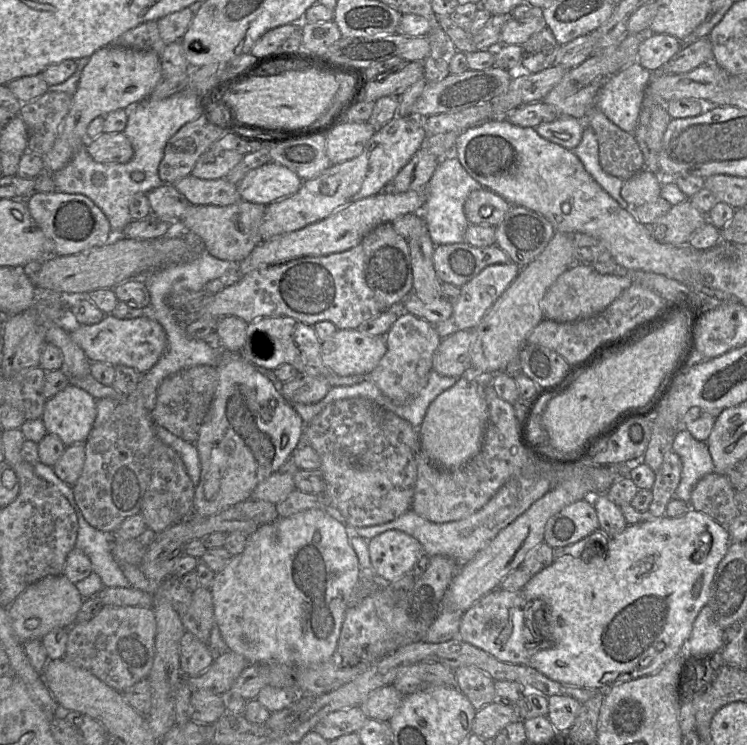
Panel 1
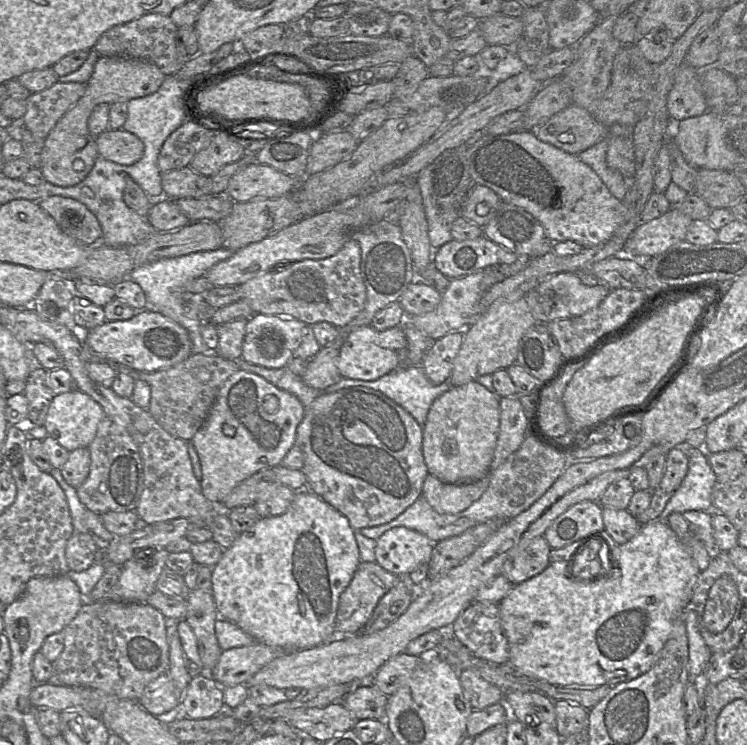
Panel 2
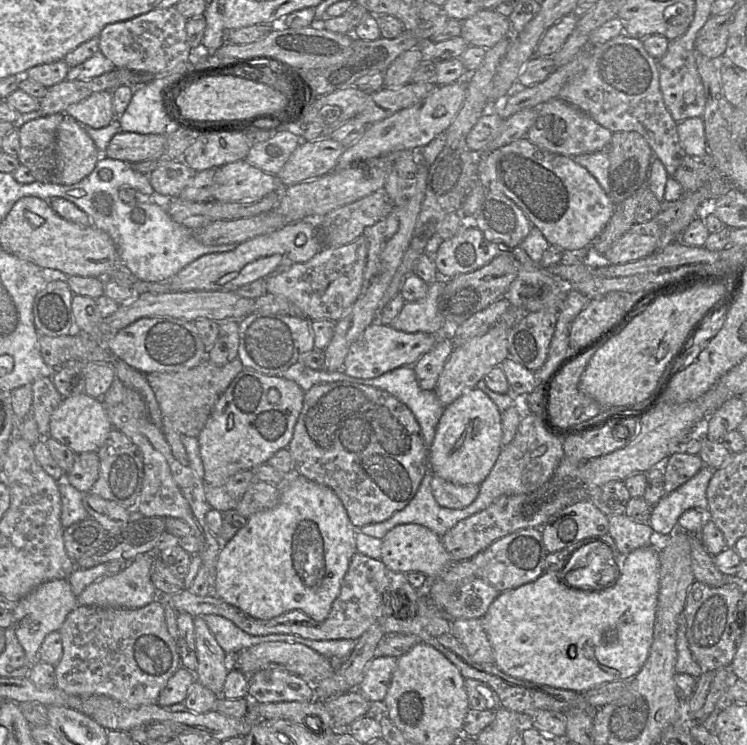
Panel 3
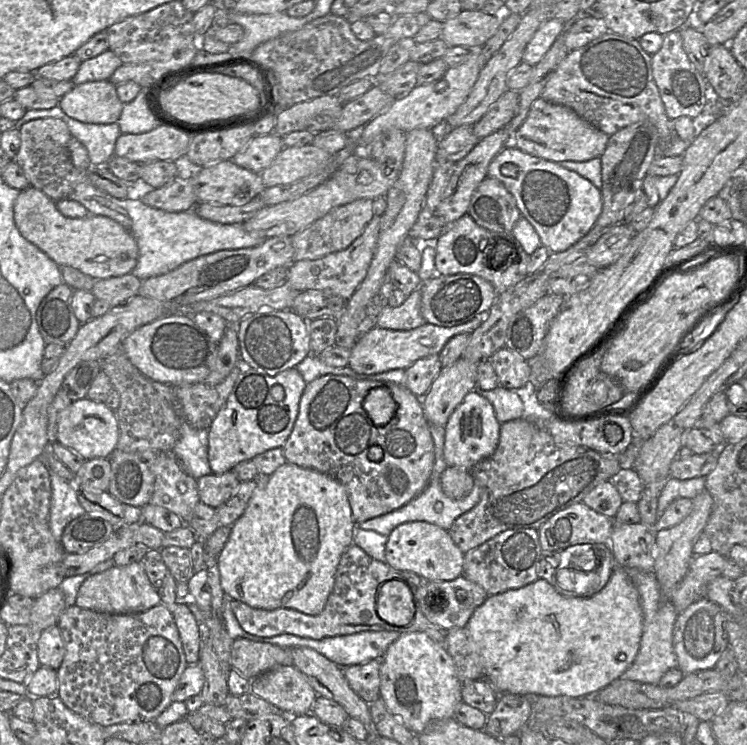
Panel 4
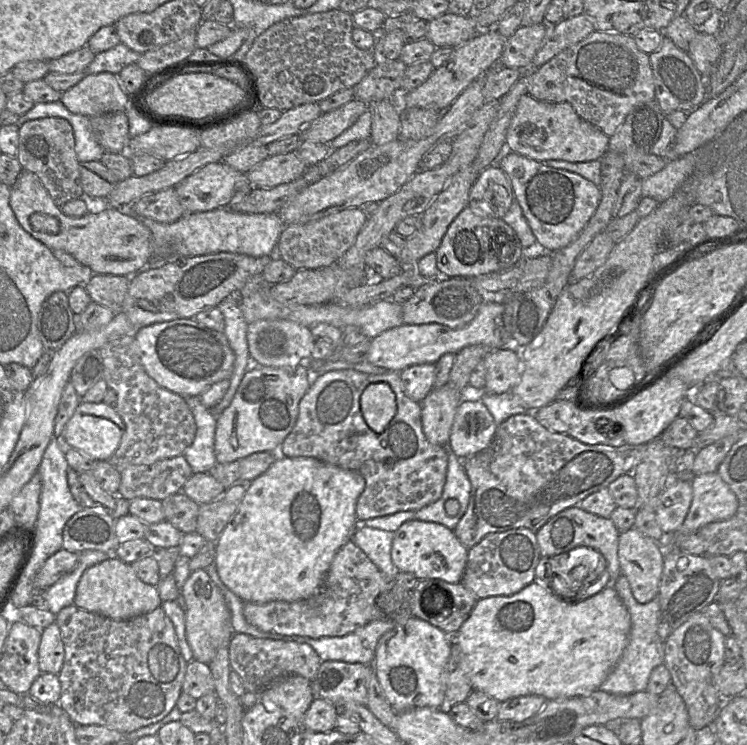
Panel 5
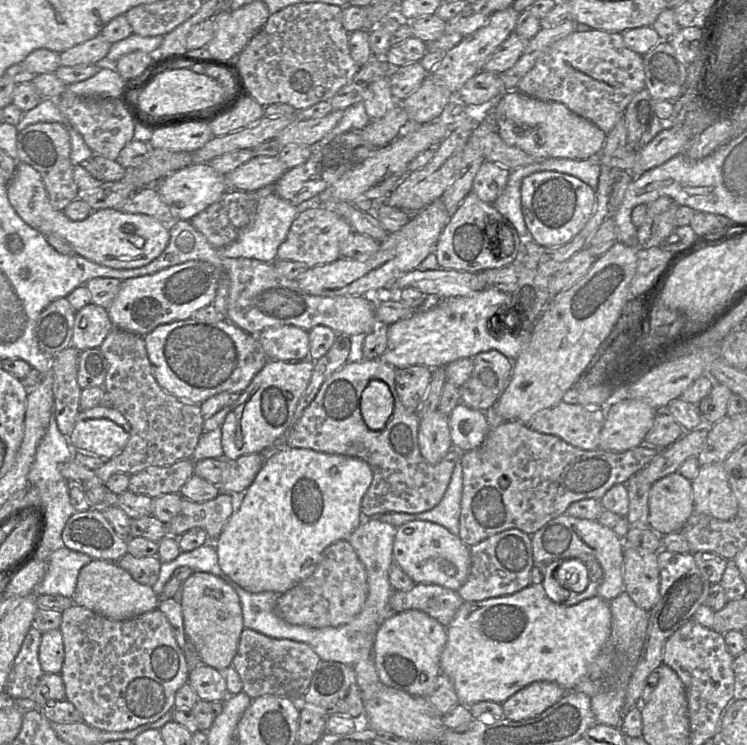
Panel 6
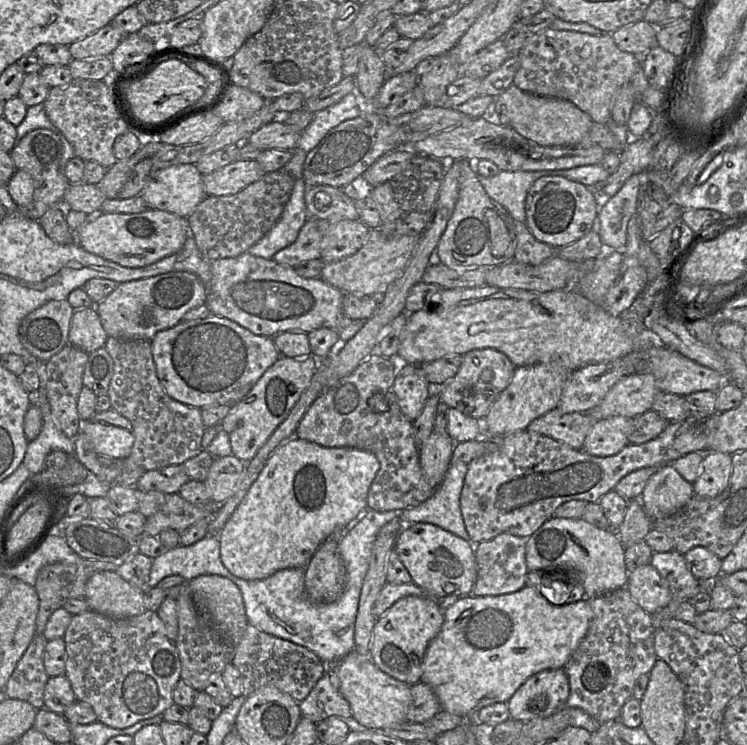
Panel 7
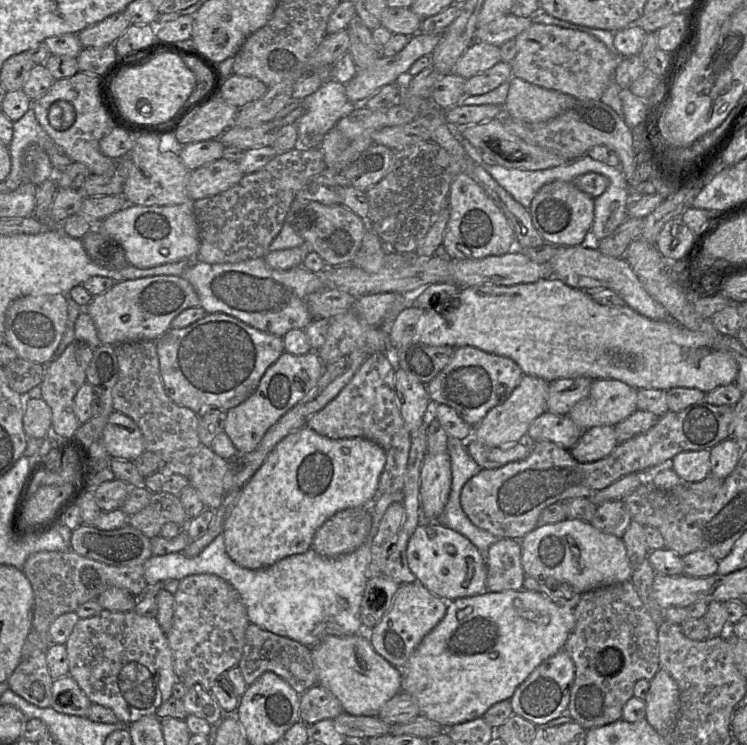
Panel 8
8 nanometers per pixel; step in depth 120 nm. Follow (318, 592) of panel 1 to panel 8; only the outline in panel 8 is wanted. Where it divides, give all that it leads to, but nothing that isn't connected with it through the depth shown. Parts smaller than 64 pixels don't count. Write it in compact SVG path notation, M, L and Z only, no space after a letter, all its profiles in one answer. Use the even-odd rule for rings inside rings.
M306 425L283 438L261 467L241 488L223 528L225 550L240 567L258 570L279 560L311 549L316 531L336 512L368 507L378 495L378 482L386 463L381 446L365 438L330 439Z

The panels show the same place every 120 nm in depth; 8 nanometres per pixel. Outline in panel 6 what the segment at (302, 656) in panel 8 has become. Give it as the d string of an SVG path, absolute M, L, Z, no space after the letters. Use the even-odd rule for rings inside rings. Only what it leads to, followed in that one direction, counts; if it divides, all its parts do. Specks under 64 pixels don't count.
M244 628L231 665L241 678L242 691L252 700L266 694L273 694L300 702L319 662L318 655L305 643L273 639L252 629Z

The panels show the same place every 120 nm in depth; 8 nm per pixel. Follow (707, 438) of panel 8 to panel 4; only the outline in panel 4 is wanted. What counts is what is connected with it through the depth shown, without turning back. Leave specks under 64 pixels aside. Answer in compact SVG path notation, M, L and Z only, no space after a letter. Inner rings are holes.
M523 417L502 423L494 453L470 469L474 484L480 490L479 502L471 510L456 518L447 531L465 554L505 530L517 528L537 530L554 514L581 502L594 487L608 481L621 469L618 456L601 454L584 446L557 442L542 426L536 426Z

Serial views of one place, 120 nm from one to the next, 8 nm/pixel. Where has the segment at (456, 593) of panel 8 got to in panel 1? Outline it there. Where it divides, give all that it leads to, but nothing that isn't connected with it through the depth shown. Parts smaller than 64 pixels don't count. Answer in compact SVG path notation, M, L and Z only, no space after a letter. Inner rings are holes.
M388 530L368 540L372 573L391 583L412 571L422 551L421 544L412 536Z

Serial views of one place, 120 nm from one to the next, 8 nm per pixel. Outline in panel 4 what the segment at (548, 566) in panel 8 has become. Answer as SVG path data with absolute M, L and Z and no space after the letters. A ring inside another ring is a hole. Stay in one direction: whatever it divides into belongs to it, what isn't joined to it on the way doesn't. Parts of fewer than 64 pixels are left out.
M581 501L551 516L537 531L543 552L561 552L577 544L609 546L612 529L613 519Z

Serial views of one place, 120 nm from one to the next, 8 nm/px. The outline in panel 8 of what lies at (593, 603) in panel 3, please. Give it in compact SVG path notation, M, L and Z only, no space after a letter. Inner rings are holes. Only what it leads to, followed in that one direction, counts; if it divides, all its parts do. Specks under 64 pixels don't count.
M525 589L506 590L503 592L484 591L475 596L455 599L448 604L445 617L422 639L410 656L407 664L403 669L400 669L402 672L401 691L411 695L415 699L421 715L438 722L445 729L449 729L456 724L480 718L494 704L503 700L510 700L517 687L527 679L537 666L564 649L574 625L574 609L561 607L555 604L547 595L538 591L528 591Z

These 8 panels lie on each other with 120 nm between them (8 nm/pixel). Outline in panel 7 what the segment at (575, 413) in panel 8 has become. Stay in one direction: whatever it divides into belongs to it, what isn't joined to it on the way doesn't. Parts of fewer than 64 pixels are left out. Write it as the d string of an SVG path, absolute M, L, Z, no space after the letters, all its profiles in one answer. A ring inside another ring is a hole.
M640 372L633 375L626 376L620 379L616 384L605 395L601 403L594 407L593 409L582 412L587 413L594 421L606 419L612 416L624 416L628 418L635 418L646 411L652 410L652 404L656 394L659 392L659 389L656 385L655 377L650 372Z

